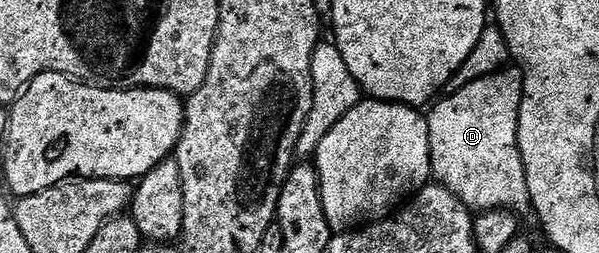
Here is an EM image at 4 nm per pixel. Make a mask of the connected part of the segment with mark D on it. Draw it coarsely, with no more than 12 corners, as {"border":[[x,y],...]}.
{"border":[[502,69],[428,112],[432,178],[470,212],[530,214],[525,77]]}

